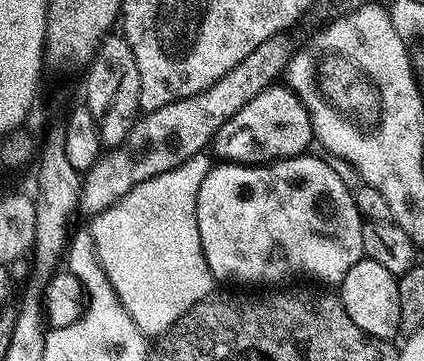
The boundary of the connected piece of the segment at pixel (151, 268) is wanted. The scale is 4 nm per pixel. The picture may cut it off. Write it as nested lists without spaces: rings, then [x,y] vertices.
[[[194,156],[189,158],[189,162],[165,174],[157,174],[133,186],[133,190],[129,190],[129,194],[122,196],[113,206],[94,213],[92,220],[95,221],[89,224],[99,261],[113,290],[119,295],[120,302],[133,322],[137,322],[137,326],[148,338],[162,335],[194,303],[201,302],[209,295],[217,284],[209,270],[209,262],[205,262],[201,234],[197,230],[197,190],[201,190],[201,182],[205,182],[205,174],[209,174],[213,166],[212,157],[208,156]]]

